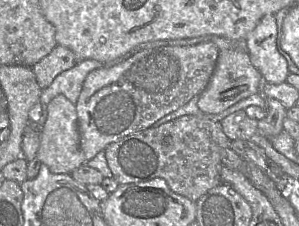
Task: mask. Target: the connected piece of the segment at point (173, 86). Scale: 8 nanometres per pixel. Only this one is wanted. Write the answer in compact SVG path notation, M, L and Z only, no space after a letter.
M166 40L137 46L120 63L91 71L75 104L84 162L121 138L152 127L162 117L187 104L206 88L219 49L212 42L168 46Z

